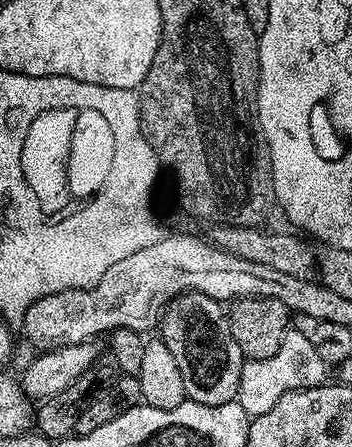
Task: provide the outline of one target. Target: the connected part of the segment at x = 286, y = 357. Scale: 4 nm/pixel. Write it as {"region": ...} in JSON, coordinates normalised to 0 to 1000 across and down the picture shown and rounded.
{"region":[[[827,734],[798,761],[798,779],[787,779],[776,796],[753,805],[693,808],[673,897],[685,904],[685,913],[696,913],[705,931],[727,935],[764,922],[764,913],[776,913],[776,904],[787,904],[787,895],[798,895],[810,877],[875,872],[892,864],[920,861],[932,852],[929,834],[935,821],[912,805],[912,796],[901,796],[889,770],[878,770],[878,761],[855,752],[855,743]]]}

